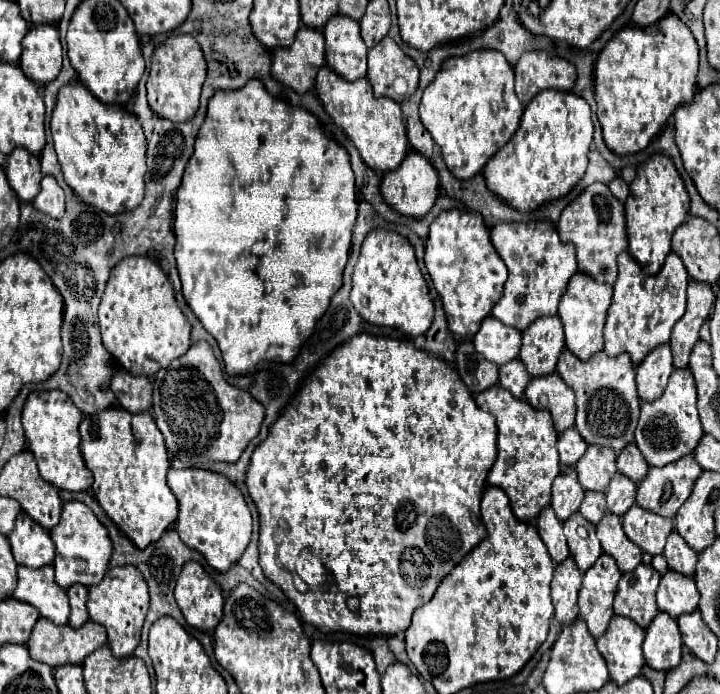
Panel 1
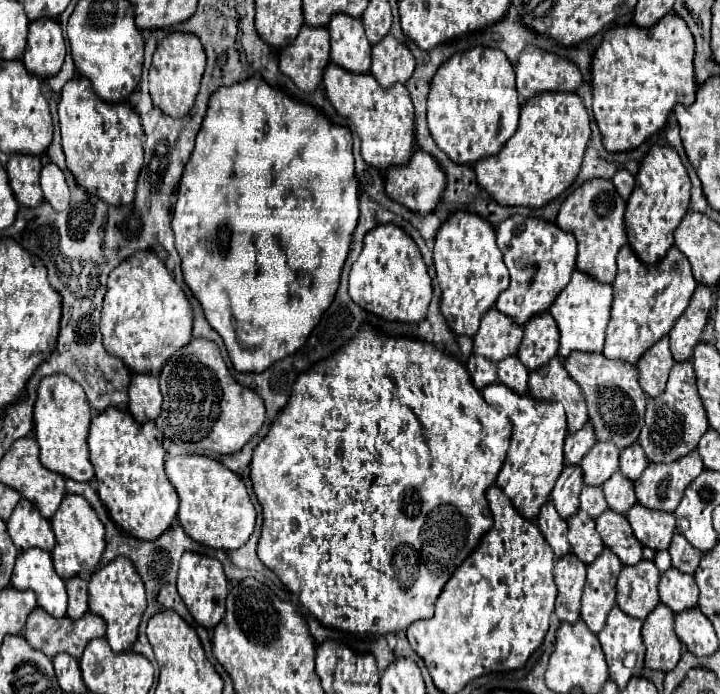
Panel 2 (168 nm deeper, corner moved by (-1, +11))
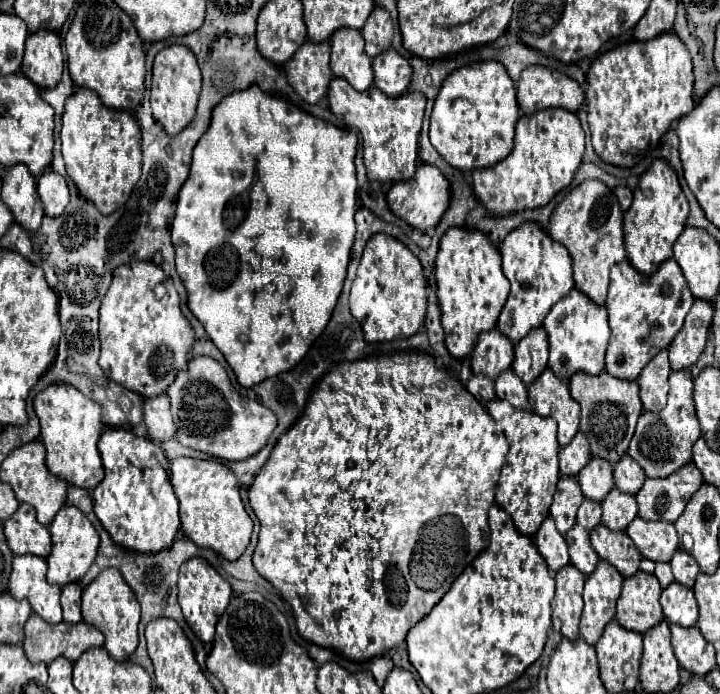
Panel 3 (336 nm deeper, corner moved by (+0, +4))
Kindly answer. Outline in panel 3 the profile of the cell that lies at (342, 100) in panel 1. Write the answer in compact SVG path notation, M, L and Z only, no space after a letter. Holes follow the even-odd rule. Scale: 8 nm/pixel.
M333 78L329 86L329 108L339 120L361 132L369 180L399 182L413 178L419 164L419 132L425 112L425 96L421 92L405 92L399 98L389 98L375 86L357 92L343 78Z

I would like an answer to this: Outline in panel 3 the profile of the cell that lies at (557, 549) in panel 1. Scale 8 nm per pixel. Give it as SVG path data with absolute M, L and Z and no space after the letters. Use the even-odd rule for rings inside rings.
M547 516L543 524L539 526L537 534L533 536L533 542L539 550L539 554L545 558L551 574L561 570L565 564L569 564L569 554L567 554L567 542L565 538L557 532L553 518Z

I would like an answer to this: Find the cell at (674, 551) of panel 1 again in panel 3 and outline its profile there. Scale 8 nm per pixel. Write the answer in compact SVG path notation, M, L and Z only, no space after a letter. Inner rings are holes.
M677 550L677 554L671 558L671 568L673 568L673 576L679 584L683 586L693 586L695 578L699 574L699 564L695 562L693 556L689 556L685 550Z

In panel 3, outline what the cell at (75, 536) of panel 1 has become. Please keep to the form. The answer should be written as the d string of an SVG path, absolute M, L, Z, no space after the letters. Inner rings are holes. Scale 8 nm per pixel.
M63 506L57 512L57 516L53 518L49 532L51 532L53 548L51 548L51 554L47 556L47 582L57 584L57 586L79 582L85 576L85 572L89 570L89 566L97 554L99 536L95 532L93 524L85 518L83 512L77 512L77 508Z

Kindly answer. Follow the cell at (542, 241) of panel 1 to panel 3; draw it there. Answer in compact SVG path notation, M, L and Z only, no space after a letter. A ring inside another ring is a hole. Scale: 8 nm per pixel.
M525 222L513 230L499 246L499 252L503 256L503 274L511 282L511 292L499 316L497 328L513 344L517 344L529 330L541 326L551 306L573 288L571 256L535 222Z

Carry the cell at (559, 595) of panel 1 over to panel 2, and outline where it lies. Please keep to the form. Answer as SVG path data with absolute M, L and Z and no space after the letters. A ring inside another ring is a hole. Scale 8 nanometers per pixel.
M568 553L554 565L554 581L558 585L558 619L576 623L580 619L580 597L586 581L586 565L574 553Z

